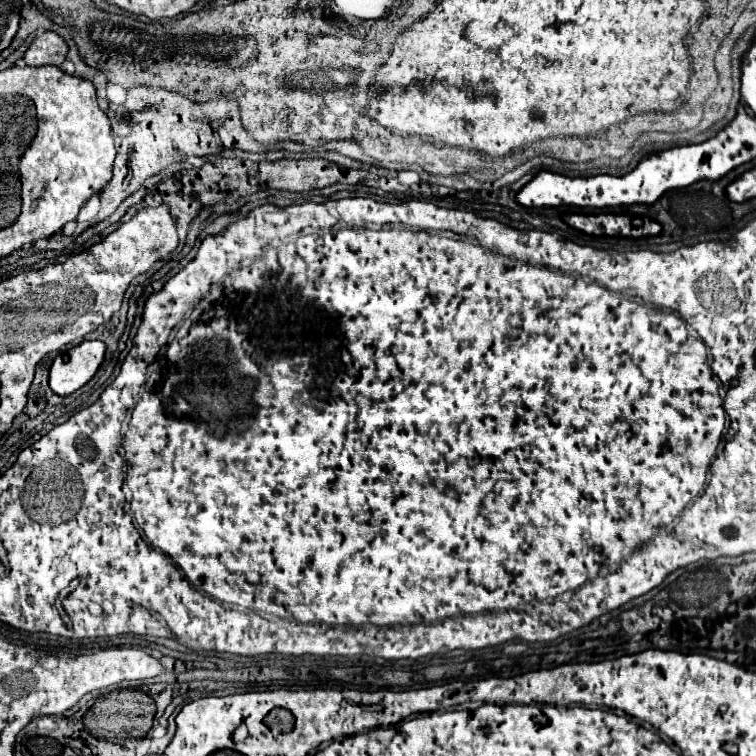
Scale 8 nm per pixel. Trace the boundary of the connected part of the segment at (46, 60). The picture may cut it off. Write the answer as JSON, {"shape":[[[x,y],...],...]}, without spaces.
{"shape":[[[39,30],[37,38],[33,40],[33,44],[29,46],[29,50],[25,52],[23,58],[25,58],[27,66],[45,66],[45,64],[59,66],[59,64],[63,64],[67,50],[69,50],[69,46],[57,32]]]}

